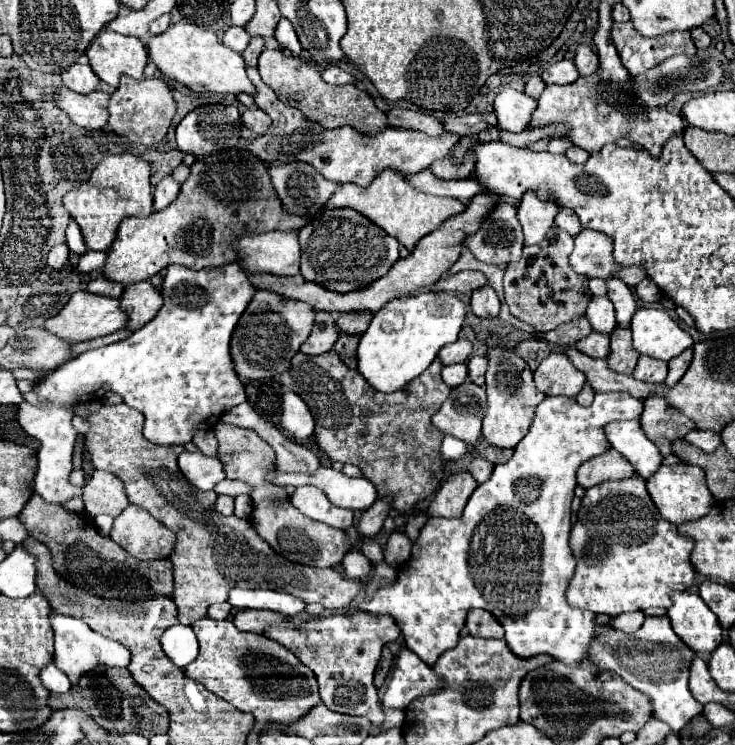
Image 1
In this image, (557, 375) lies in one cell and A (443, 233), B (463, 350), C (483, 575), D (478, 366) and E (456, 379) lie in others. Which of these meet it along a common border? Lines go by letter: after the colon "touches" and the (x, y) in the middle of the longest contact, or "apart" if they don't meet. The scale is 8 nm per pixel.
A: apart
B: apart
C: touches (560, 395)
D: apart
E: apart

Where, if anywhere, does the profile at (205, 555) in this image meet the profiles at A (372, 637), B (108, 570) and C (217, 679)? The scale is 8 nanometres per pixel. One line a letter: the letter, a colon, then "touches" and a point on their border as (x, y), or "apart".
A: touches (335, 611)
B: touches (173, 576)
C: touches (197, 620)

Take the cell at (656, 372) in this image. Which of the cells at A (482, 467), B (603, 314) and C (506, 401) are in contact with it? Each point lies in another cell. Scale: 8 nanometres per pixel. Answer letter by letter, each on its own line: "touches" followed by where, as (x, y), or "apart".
A: apart
B: apart
C: apart

